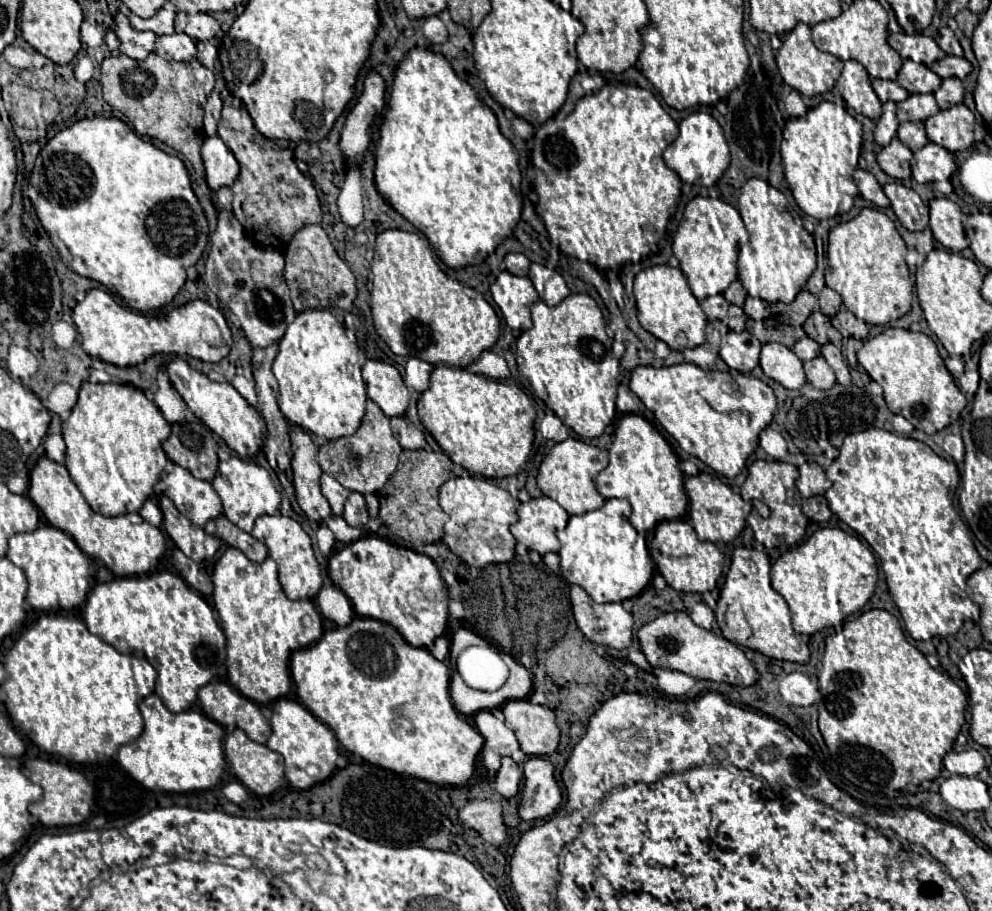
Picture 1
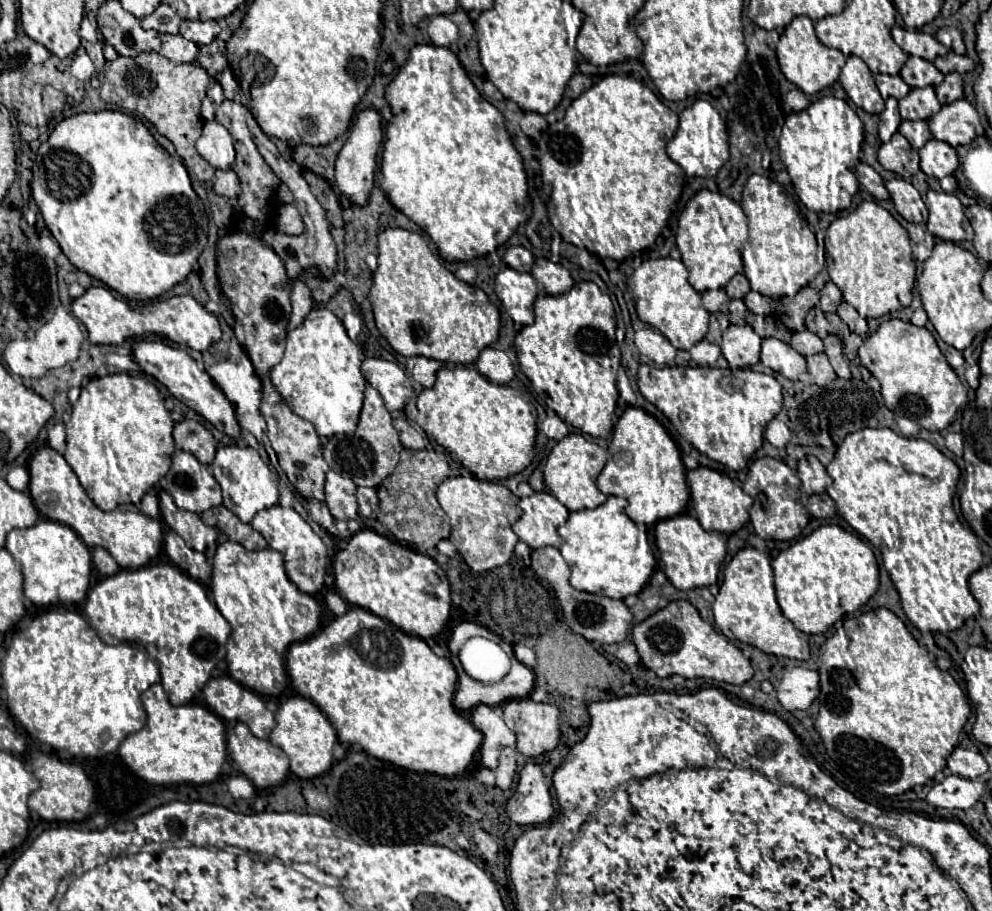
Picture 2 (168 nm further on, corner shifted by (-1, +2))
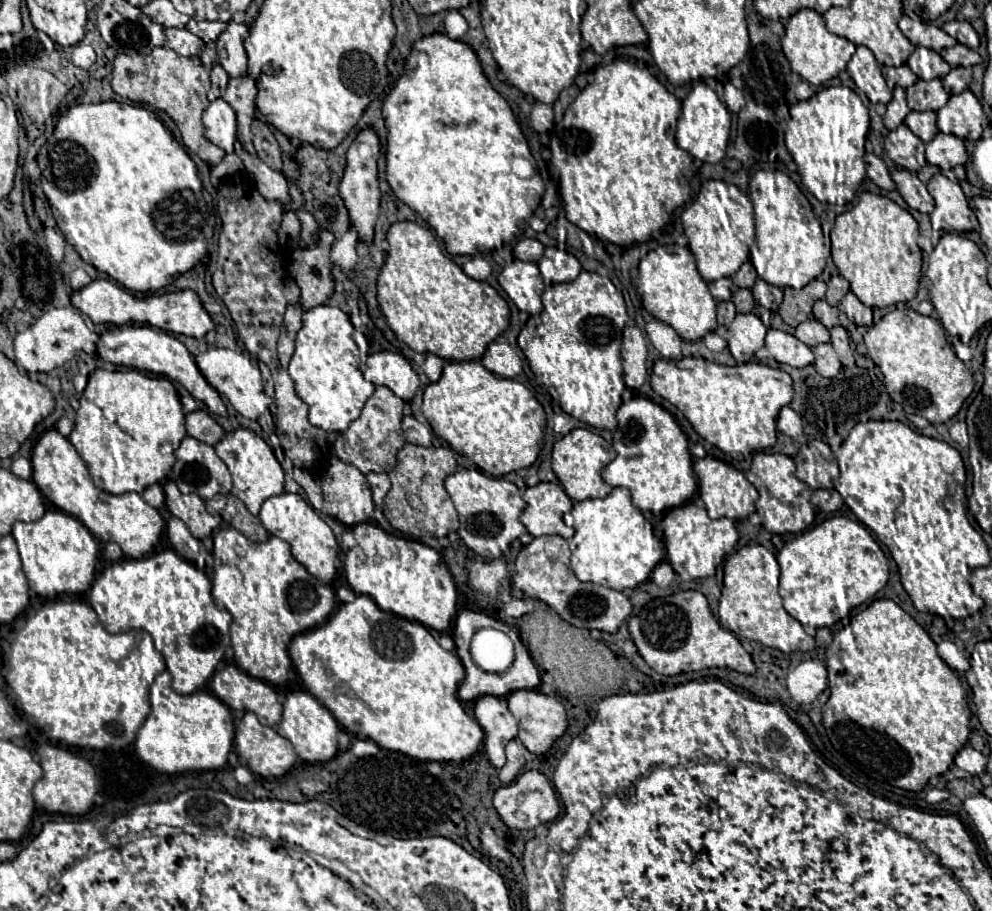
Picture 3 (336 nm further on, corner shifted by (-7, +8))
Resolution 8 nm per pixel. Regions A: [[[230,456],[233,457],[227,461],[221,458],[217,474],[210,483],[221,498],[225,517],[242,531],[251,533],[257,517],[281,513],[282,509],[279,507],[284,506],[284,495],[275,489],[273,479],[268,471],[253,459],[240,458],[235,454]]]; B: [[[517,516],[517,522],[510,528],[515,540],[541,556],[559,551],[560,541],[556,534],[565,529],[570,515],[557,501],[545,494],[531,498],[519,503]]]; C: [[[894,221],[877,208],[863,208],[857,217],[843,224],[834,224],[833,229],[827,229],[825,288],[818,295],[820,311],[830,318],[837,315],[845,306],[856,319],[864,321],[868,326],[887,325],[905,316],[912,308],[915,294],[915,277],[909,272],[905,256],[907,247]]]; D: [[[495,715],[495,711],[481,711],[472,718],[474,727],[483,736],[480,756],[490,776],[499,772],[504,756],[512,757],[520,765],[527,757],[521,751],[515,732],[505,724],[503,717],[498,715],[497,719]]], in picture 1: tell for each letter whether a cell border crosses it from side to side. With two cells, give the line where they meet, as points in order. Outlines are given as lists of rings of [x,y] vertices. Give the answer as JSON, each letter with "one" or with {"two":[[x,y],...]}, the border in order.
{"A":"one","B":"one","C":{"two":[[825,286],[832,288],[840,296],[842,305]]},"D":"one"}

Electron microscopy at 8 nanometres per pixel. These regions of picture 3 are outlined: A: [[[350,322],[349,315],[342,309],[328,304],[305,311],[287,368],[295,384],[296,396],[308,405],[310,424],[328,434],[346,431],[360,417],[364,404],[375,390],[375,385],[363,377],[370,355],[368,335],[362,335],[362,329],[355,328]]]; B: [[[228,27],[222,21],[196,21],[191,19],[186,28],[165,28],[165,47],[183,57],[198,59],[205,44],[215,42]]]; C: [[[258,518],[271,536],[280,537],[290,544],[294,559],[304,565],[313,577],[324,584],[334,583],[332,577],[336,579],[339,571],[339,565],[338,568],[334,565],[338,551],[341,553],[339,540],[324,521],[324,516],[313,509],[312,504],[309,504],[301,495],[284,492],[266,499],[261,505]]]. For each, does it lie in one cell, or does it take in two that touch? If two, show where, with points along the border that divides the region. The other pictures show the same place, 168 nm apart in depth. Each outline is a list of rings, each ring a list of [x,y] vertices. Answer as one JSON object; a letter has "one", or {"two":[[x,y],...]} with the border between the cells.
{"A":"one","B":{"two":[[185,28],[195,34],[205,43]]},"C":"one"}

